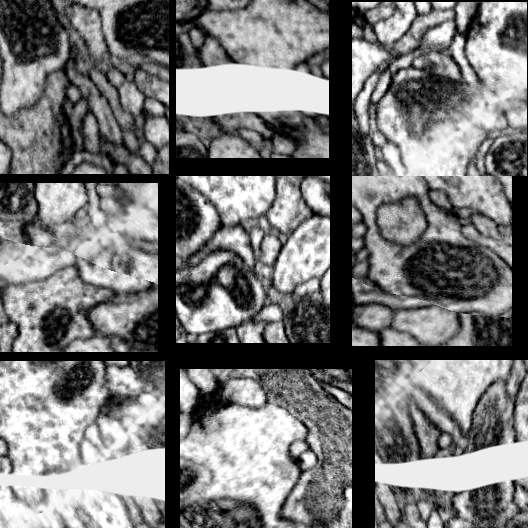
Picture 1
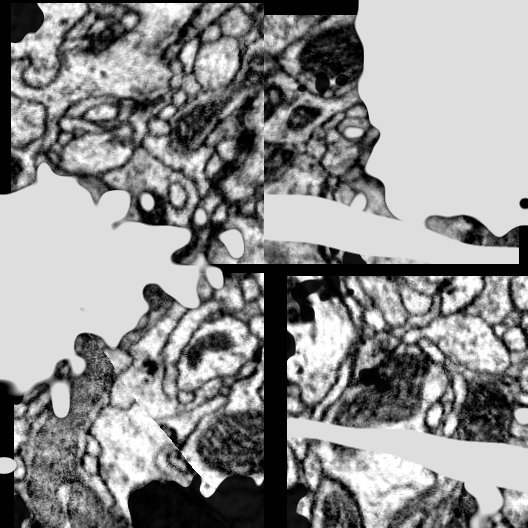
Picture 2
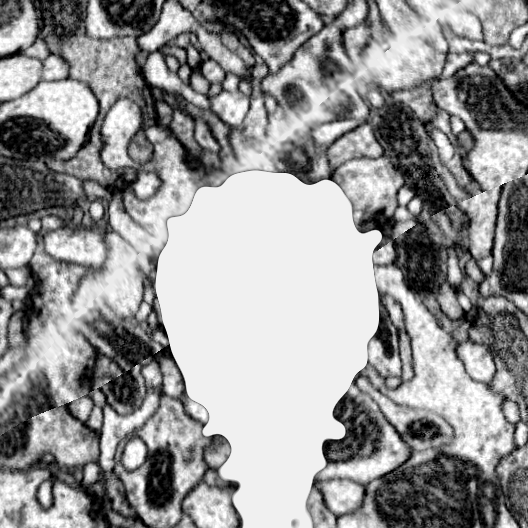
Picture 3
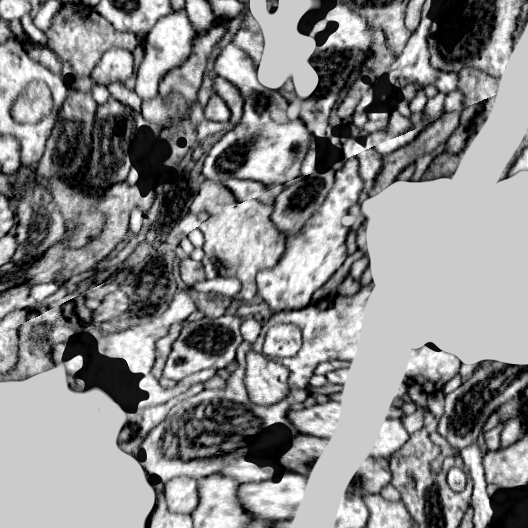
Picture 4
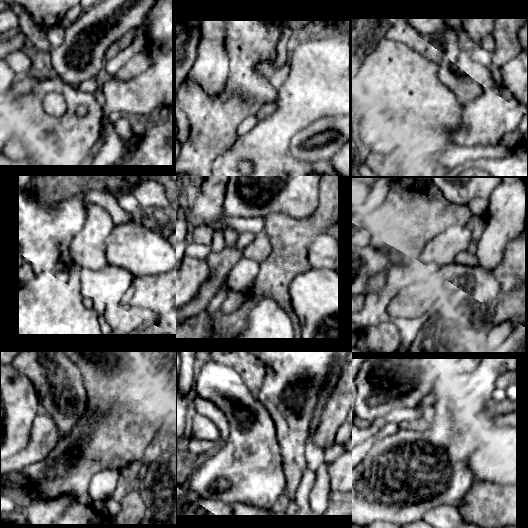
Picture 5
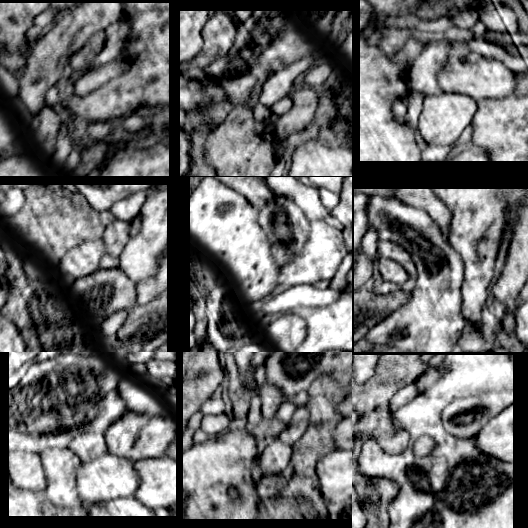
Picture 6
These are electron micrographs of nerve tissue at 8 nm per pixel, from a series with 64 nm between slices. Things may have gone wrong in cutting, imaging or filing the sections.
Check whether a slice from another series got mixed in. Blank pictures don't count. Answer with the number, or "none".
none

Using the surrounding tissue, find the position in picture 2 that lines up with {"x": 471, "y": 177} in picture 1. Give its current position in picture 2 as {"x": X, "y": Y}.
{"x": 211, "y": 344}

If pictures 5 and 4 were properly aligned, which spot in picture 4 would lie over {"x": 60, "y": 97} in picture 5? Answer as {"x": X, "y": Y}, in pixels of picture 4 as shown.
{"x": 439, "y": 464}

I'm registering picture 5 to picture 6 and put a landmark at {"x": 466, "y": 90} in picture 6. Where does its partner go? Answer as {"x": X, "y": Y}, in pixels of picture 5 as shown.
{"x": 121, "y": 261}

